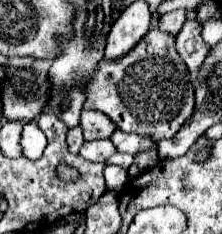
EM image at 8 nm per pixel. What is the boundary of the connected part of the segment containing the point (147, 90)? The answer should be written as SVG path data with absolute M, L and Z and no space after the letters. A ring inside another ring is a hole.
M159 29L147 31L145 39L141 39L141 43L137 43L137 47L133 47L133 51L129 51L129 55L125 55L121 59L113 59L113 61L101 59L101 67L97 67L97 71L93 73L93 79L89 79L89 87L85 87L85 93L87 93L85 109L101 111L119 129L137 133L137 135L145 135L155 141L173 139L175 133L183 127L183 123L191 117L193 107L195 107L191 77L189 77L185 63L181 61L181 57L175 51L175 37L165 31L159 31Z

